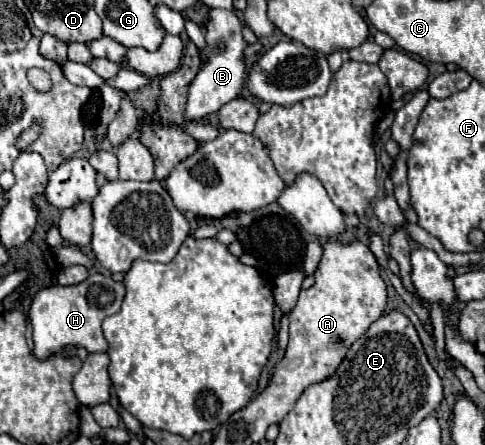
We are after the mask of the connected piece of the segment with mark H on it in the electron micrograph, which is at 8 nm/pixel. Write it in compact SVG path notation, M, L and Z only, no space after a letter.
M90 275L84 283L74 285L74 287L46 287L42 291L38 291L38 295L34 297L28 317L32 323L32 335L34 335L34 355L38 359L46 359L50 357L50 353L66 347L66 345L74 345L74 347L84 347L88 353L96 353L96 351L106 351L108 343L102 335L102 321L116 313L122 305L122 299L126 295L124 283L116 283L110 275Z

